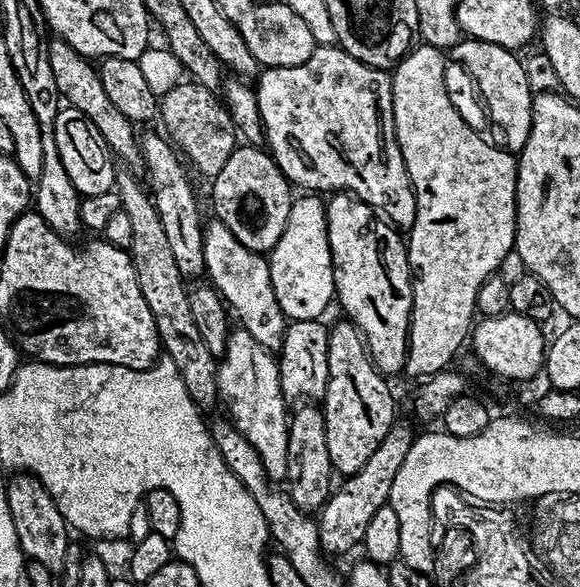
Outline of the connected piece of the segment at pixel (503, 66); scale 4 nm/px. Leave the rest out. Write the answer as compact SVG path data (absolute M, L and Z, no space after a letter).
M471 37L459 41L450 50L451 61L453 58L454 61L461 62L468 69L469 76L476 81L476 86L488 105L488 114L492 117L493 124L504 133L503 145L509 151L519 152L530 136L534 89L528 83L528 74L524 71L523 64L515 56L517 55L511 49Z

